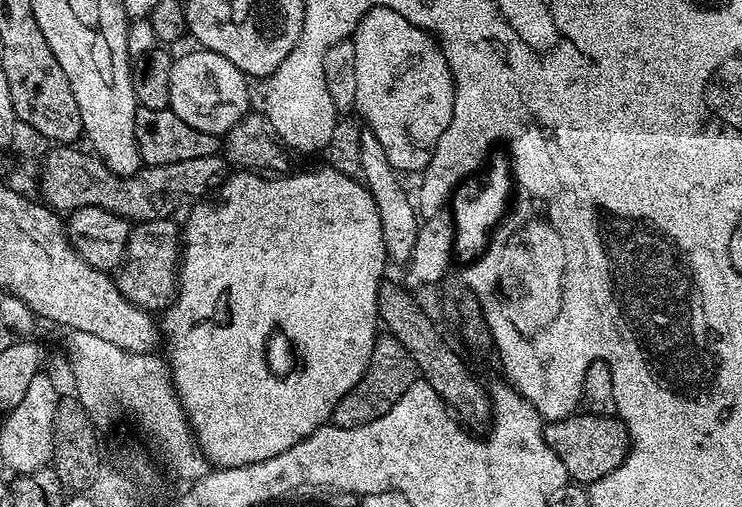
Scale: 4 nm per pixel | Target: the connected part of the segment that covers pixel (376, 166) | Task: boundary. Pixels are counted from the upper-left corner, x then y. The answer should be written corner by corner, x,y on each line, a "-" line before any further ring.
370,131
361,132
360,149
356,152
356,160
360,163
361,174
359,175
362,177
364,187
367,188
378,206
378,218
382,218
382,238
386,242
389,261
397,260
400,266
404,266
411,258
415,238
421,226
421,221
418,219
418,208
413,197
411,200
407,190
400,185
401,177
396,169
390,166
386,158
386,150
382,150
382,142
378,142
378,138
374,138
374,134

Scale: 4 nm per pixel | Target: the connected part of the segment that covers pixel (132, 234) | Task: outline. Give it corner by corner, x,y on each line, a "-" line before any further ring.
172,218
166,220
141,220
129,231
128,254
124,257
124,262
118,269
118,283
120,293
130,302
134,302
134,306
138,306
143,312
163,313
164,309
169,308
172,301
176,299
178,269
182,251
182,228
179,223
175,224
174,221
175,219

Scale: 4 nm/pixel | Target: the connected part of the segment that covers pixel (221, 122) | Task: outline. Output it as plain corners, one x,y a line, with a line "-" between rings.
203,50
188,52
185,56
177,55
170,70
170,102
168,107
186,126
199,132
220,138
227,134
242,117
249,115
248,84
245,76
234,62

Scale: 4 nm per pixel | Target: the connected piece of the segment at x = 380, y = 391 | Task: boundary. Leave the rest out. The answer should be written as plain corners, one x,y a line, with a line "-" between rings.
389,334
377,335
374,342
374,350
370,354
370,362
366,366
366,374
345,396
334,406
331,423
339,428
353,428
354,426
366,426
366,422
374,422
382,418
410,390
410,386
418,378
418,371
414,358
407,353
405,346
398,342
398,338

